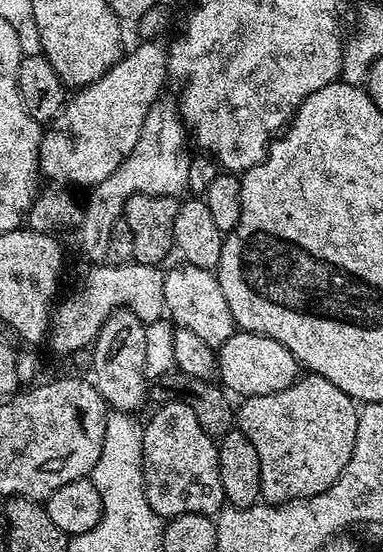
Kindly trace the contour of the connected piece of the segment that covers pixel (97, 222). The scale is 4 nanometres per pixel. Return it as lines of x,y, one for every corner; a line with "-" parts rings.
159,98
151,109
148,110
148,116
144,120
143,130
140,138
137,139
136,146
126,158
124,158
120,167
106,181
99,185
91,187
84,211
80,221
82,228
82,252
90,259
90,262
102,262
106,259
106,247
108,246
108,234
112,234
112,226
120,219
123,219
122,207
136,194
148,194
149,196
172,196
181,197
187,191
188,172
191,150
186,149
186,140
188,144
188,129
182,123
178,115
178,106
173,99

